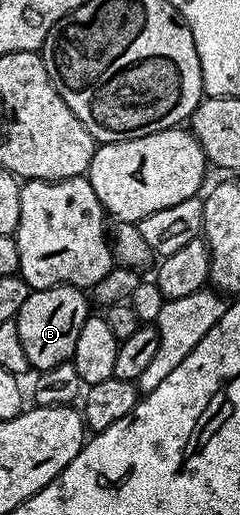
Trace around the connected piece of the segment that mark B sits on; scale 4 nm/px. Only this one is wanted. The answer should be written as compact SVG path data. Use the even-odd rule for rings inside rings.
M53 285L47 289L35 289L24 299L24 307L18 309L17 322L20 344L28 355L31 370L51 369L71 360L76 351L76 339L80 339L80 327L88 316L86 297L77 285Z

